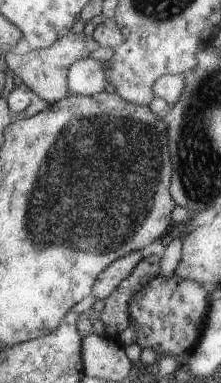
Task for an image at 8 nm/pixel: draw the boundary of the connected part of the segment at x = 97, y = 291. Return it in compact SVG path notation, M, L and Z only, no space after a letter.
M154 248L138 249L130 251L128 255L118 257L113 260L100 275L97 276L93 287L90 289L91 295L95 299L103 299L110 294L111 290L116 288L116 285L128 276L129 270L137 263L148 256L150 252L154 252Z

